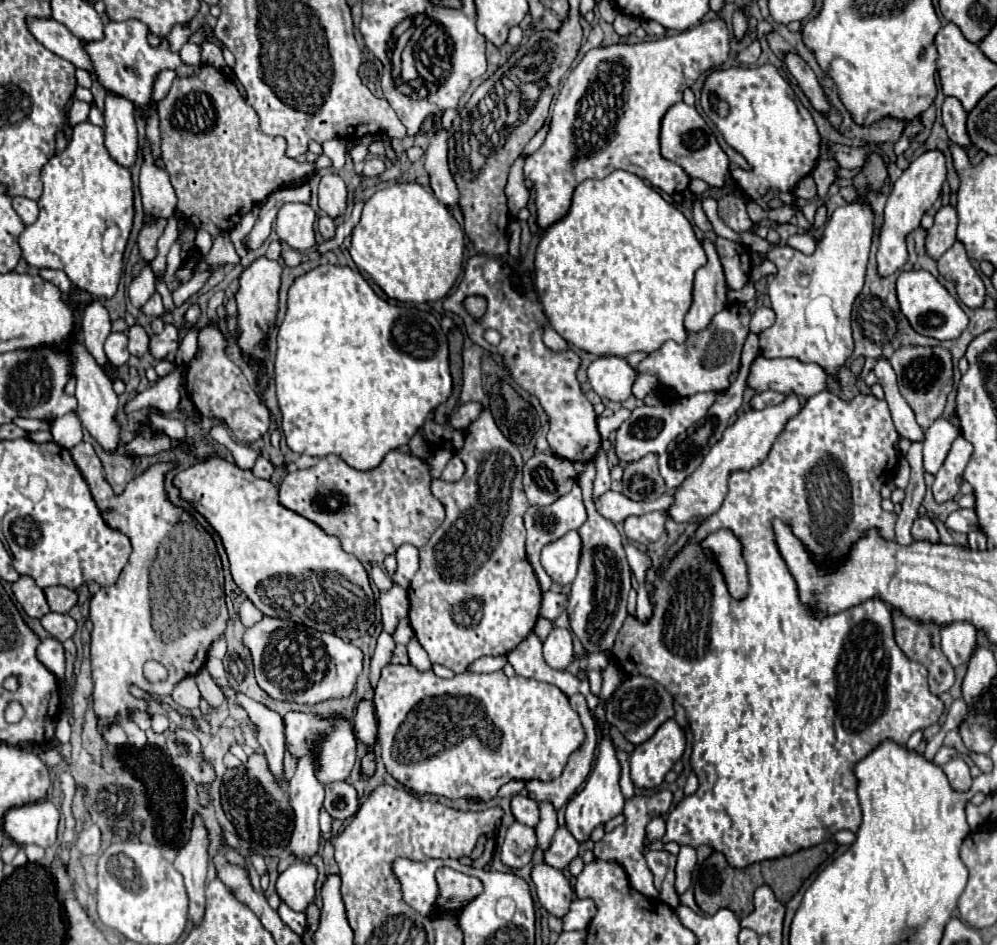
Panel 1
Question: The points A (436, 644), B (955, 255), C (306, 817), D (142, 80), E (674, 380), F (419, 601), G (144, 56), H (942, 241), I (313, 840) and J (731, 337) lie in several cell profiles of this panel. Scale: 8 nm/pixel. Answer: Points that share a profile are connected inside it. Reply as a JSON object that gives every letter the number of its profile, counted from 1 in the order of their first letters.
{"A":1,"B":2,"C":3,"D":4,"E":5,"F":1,"G":4,"H":6,"I":3,"J":5}

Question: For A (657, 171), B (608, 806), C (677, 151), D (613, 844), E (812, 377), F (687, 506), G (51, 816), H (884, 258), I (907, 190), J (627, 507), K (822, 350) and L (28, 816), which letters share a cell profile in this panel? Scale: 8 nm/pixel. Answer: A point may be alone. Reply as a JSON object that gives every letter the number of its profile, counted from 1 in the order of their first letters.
{"A":1,"B":2,"C":3,"D":4,"E":5,"F":6,"G":7,"H":8,"I":8,"J":9,"K":10,"L":7}

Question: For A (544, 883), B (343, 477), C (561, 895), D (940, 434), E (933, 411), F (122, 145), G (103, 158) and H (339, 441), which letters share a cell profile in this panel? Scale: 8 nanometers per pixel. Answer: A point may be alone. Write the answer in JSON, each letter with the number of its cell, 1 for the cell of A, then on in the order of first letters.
{"A":1,"B":2,"C":1,"D":3,"E":4,"F":5,"G":6,"H":7}

